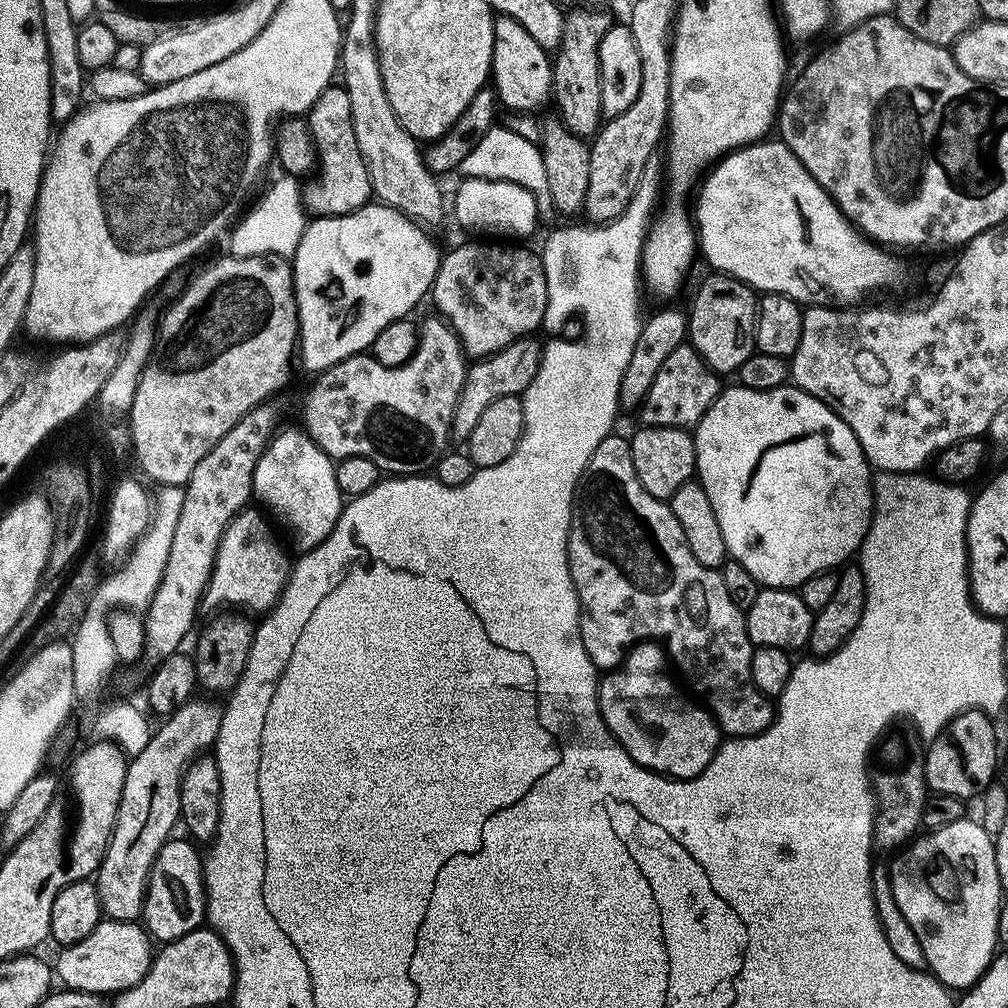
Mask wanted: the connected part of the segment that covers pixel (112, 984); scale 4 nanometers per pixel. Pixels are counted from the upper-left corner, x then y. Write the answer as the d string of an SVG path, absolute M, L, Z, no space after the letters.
M105 919L86 942L78 942L59 954L54 960L54 972L65 989L108 998L138 986L146 978L152 968L154 944L139 923Z

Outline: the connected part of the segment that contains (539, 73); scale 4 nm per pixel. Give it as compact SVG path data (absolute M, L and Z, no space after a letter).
M496 16L494 26L494 58L492 59L491 83L494 85L499 103L509 113L539 113L544 103L554 96L552 74L554 71L553 57L520 25L514 18Z

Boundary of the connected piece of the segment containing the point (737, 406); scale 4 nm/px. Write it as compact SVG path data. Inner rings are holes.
M735 386L729 390L721 391L720 396L710 406L710 410L702 418L702 422L694 429L696 442L698 482L710 494L710 502L714 505L714 514L718 514L718 526L722 526L722 535L726 538L728 555L737 560L764 588L786 588L800 590L808 580L827 573L829 570L839 569L847 565L848 560L857 555L864 546L864 540L868 537L868 531L872 525L872 513L874 511L874 472L864 456L862 446L842 422L842 418L834 410L830 410L818 398L814 398L803 388L785 386L778 389L770 389L768 392L748 389L743 386Z

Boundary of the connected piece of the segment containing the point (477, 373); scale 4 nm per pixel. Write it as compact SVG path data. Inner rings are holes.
M536 338L519 340L514 342L514 346L508 346L506 350L502 350L498 354L487 356L485 360L475 361L469 367L468 377L462 394L458 398L458 406L452 423L453 441L467 442L474 434L482 414L486 414L486 410L490 410L490 406L494 402L498 402L498 398L523 397L534 382L540 369L540 363L544 361L545 345L539 344L538 341L539 339Z

